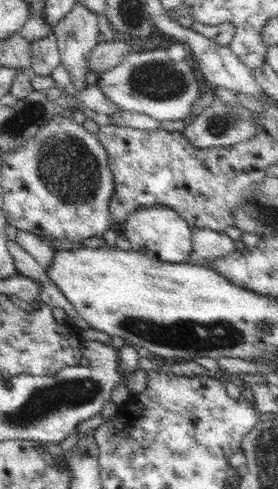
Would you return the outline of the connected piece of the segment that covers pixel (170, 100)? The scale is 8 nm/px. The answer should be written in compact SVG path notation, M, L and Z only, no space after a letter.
M156 48L126 55L114 68L104 72L96 84L106 93L119 110L147 114L158 120L187 120L192 112L192 104L202 91L201 73L190 58L172 61L166 49Z

